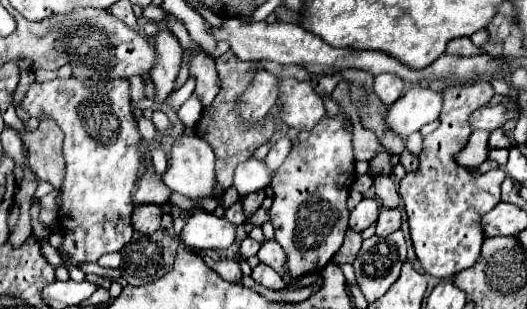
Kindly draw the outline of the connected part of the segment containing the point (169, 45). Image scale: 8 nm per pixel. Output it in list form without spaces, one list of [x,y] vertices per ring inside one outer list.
[[[161,30],[155,36],[155,48],[159,50],[159,64],[155,64],[155,72],[151,72],[151,80],[155,84],[153,100],[157,104],[163,104],[175,88],[175,78],[179,74],[183,50],[181,50],[177,38],[167,30]]]

